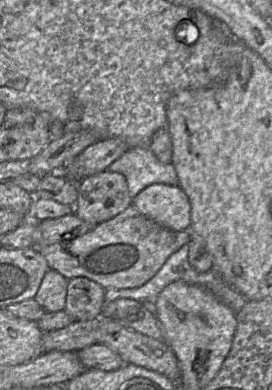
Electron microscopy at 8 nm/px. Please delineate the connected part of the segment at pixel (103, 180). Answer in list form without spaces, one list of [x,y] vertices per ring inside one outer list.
[[[104,170],[88,176],[78,184],[78,198],[74,213],[82,220],[99,224],[128,208],[133,199],[129,195],[125,176]]]

